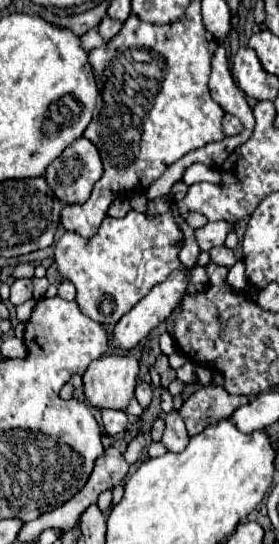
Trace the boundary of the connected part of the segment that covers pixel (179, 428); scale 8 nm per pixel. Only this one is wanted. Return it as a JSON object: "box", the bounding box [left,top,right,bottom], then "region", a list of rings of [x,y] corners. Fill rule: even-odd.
{"box":[161,412,189,452],"region":[[[171,412],[165,416],[165,432],[163,432],[163,438],[161,438],[161,444],[169,450],[169,452],[181,452],[187,442],[189,442],[189,436],[187,436],[187,430],[185,430],[185,424],[183,424],[183,418],[177,414],[177,412]]]}

